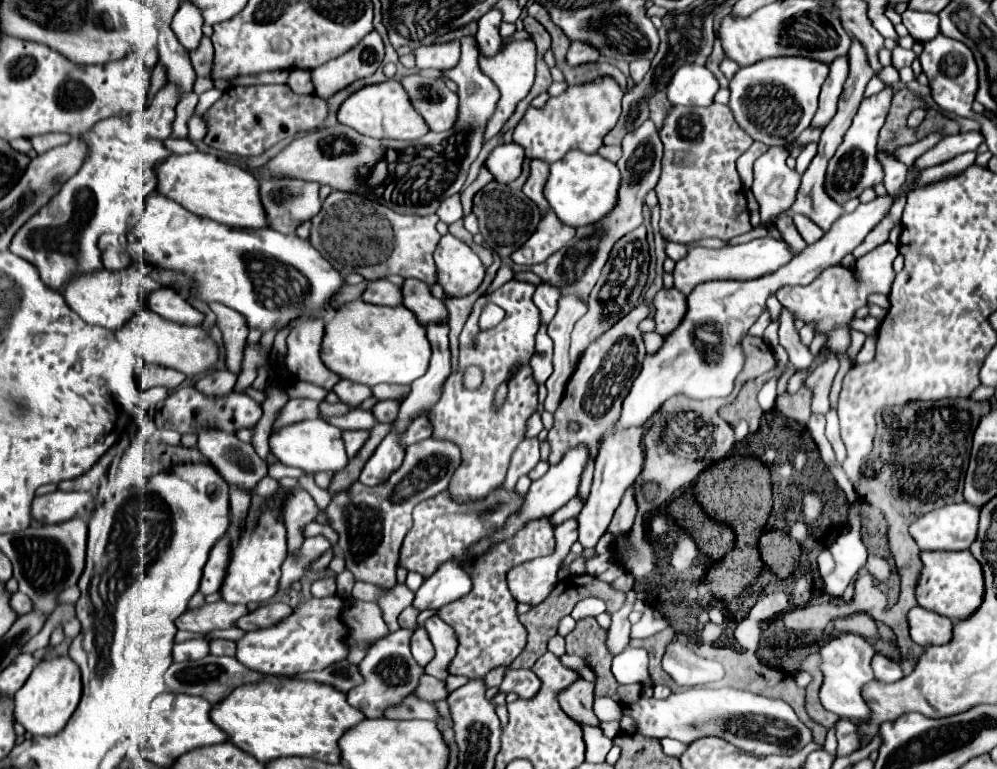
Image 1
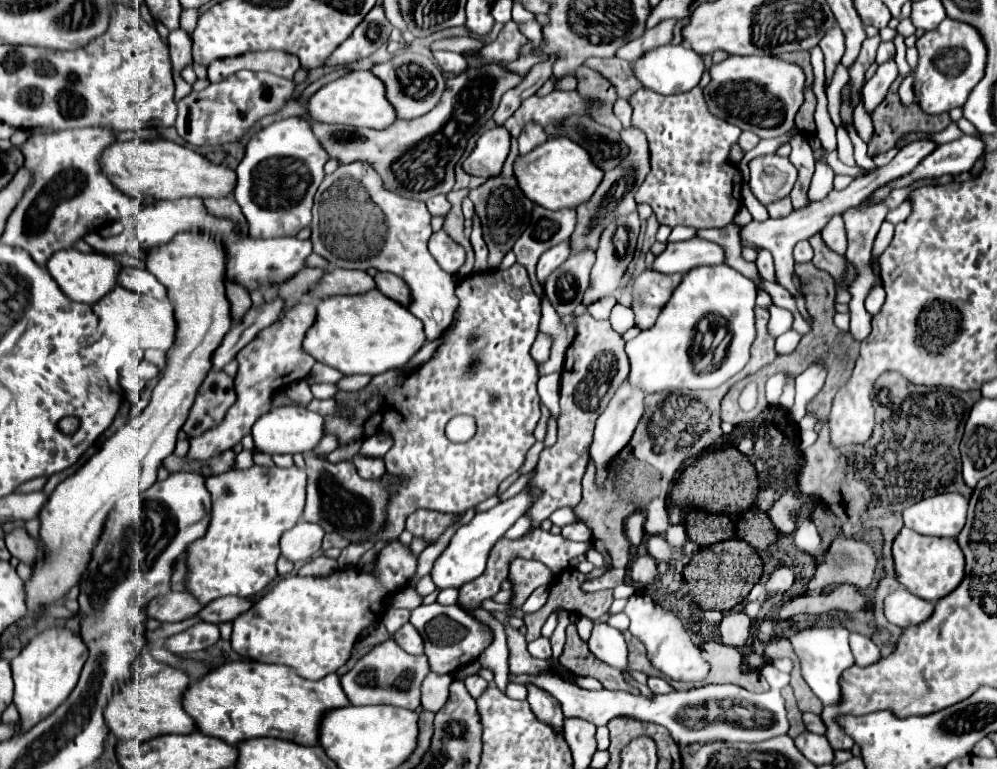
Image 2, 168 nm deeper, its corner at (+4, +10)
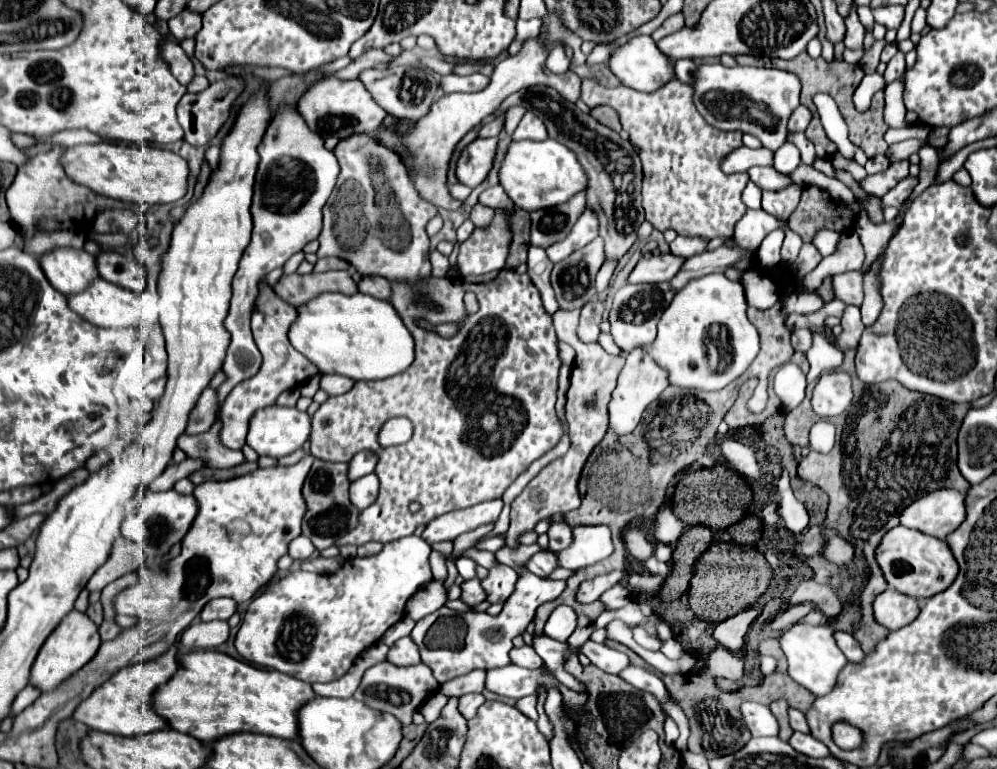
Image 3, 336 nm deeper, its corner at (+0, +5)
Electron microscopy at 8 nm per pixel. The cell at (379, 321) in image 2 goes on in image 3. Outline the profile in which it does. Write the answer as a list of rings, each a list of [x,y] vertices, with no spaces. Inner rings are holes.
[[[324,293],[316,299],[308,301],[298,309],[298,319],[288,331],[288,339],[306,359],[310,359],[322,375],[336,373],[346,375],[354,381],[376,381],[376,379],[388,379],[394,377],[410,367],[414,361],[414,337],[402,323],[398,311],[392,307],[390,301],[372,299],[370,295],[342,295],[342,293]]]

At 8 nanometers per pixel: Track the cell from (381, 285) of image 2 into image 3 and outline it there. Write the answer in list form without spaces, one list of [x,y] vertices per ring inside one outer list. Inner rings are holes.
[[[368,275],[364,277],[360,283],[358,283],[358,289],[360,293],[366,293],[366,295],[372,295],[376,299],[390,299],[392,295],[392,287],[390,287],[390,281],[384,279],[384,277],[378,277],[378,275]]]

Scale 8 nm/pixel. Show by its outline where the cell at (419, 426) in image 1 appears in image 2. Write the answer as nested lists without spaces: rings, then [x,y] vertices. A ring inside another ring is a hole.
[[[378,434],[374,438],[366,438],[360,446],[360,456],[366,456],[366,458],[382,458],[388,450],[390,450],[392,442],[390,442],[390,436],[388,434]]]

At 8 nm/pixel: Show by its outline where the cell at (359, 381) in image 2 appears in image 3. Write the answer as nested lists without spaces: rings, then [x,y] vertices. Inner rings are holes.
[[[324,375],[320,381],[320,389],[324,389],[328,395],[342,395],[354,387],[354,381],[342,375]]]

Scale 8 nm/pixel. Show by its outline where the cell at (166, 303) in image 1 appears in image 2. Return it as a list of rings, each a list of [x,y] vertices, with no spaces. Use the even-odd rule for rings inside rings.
[[[122,266],[118,270],[118,284],[128,290],[134,290],[138,294],[150,294],[154,298],[166,300],[166,290],[162,290],[162,284],[150,272],[142,270],[142,268]]]

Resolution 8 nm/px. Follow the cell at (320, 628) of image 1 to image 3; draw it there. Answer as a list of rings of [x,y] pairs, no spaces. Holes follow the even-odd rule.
[[[408,535],[386,543],[384,549],[372,557],[348,559],[342,569],[332,575],[290,571],[288,577],[270,583],[266,591],[250,603],[234,645],[248,663],[276,669],[306,683],[336,681],[352,667],[364,649],[380,641],[386,629],[402,619],[406,601],[432,579],[428,565],[430,553],[432,549],[422,537]]]

